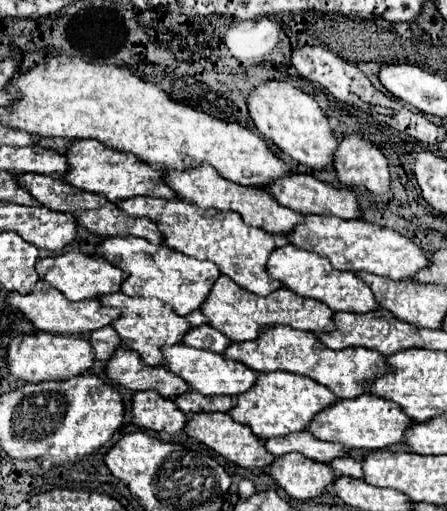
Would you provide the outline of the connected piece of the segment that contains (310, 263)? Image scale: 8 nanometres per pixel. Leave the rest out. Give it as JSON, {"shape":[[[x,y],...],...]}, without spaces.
{"shape":[[[293,244],[275,248],[271,252],[271,258],[267,262],[267,272],[271,278],[285,284],[285,288],[297,292],[299,296],[321,300],[321,302],[329,304],[329,308],[335,312],[345,310],[345,312],[355,312],[355,314],[367,314],[367,312],[373,312],[379,308],[371,288],[357,274],[335,270],[325,256],[307,252]]]}

